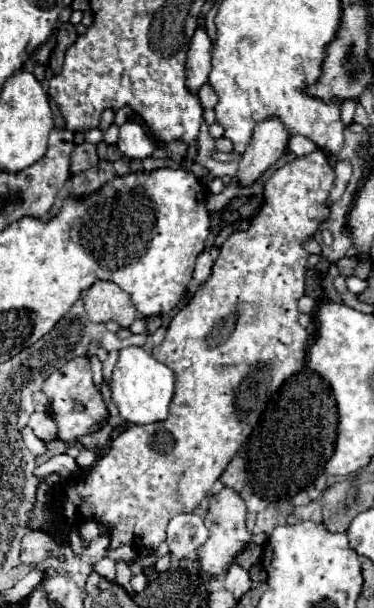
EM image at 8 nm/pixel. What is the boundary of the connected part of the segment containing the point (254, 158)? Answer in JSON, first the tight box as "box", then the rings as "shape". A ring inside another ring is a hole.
{"box":[238,117,290,185],"shape":[[[278,117],[260,121],[254,127],[252,141],[240,159],[238,167],[240,185],[254,183],[270,165],[274,165],[284,155],[288,141],[290,131]]]}

